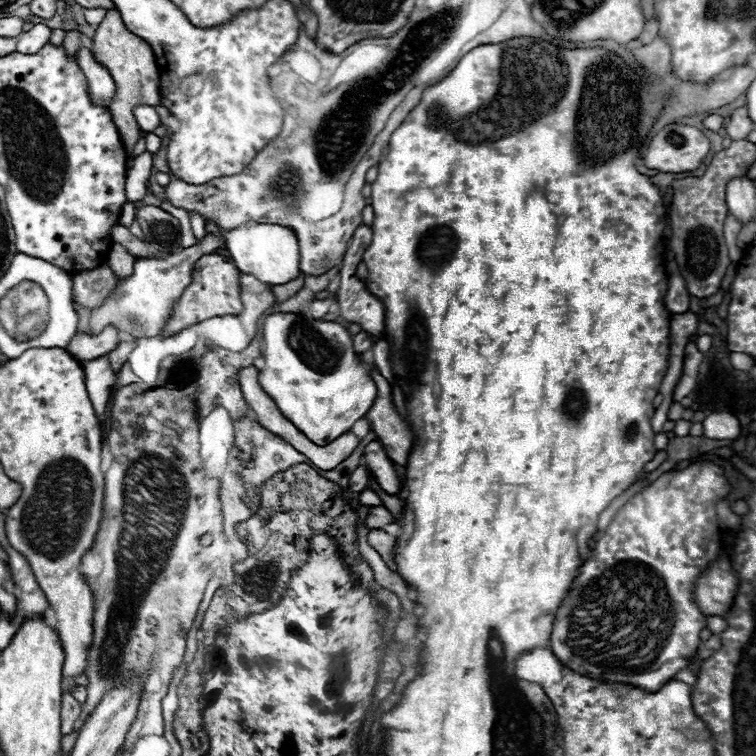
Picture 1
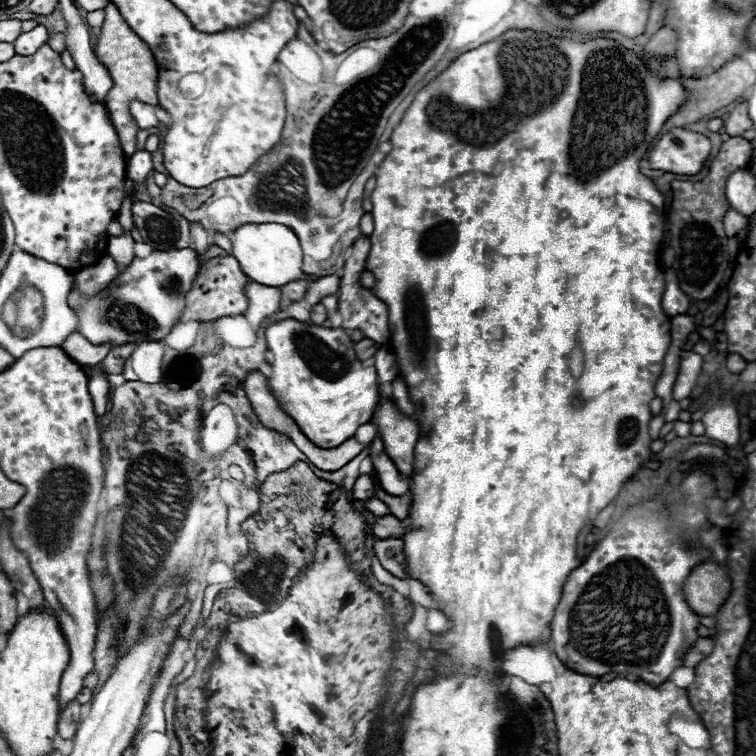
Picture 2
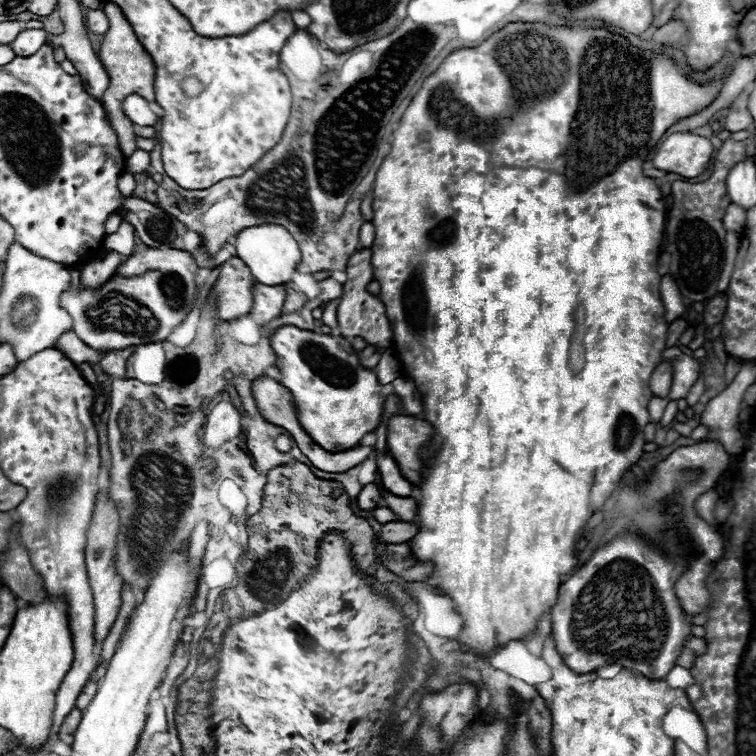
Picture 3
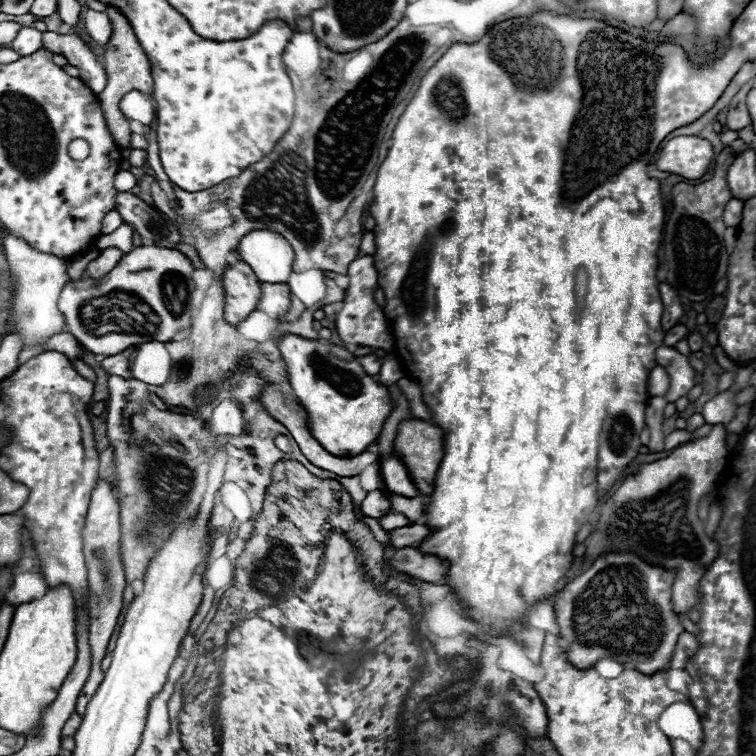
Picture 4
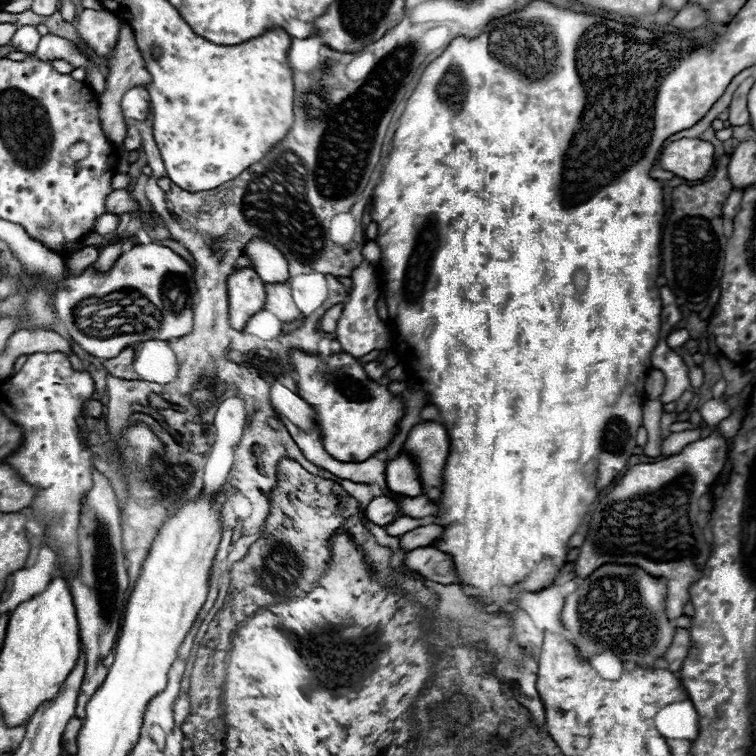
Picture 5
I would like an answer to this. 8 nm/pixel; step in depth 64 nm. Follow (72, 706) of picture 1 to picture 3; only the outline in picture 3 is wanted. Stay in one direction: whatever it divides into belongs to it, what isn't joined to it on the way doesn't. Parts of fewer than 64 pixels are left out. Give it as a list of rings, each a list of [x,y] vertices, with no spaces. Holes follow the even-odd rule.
[[[74,706],[74,710],[70,710],[70,714],[64,718],[64,722],[62,722],[62,726],[60,726],[60,738],[62,738],[66,744],[72,742],[72,736],[74,736],[74,732],[76,732],[80,720],[82,720],[82,710],[78,710],[78,708]]]

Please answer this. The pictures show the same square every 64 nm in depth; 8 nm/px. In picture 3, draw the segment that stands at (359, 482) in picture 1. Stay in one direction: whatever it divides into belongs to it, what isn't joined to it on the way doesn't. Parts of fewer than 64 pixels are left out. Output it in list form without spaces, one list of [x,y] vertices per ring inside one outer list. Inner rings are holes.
[[[366,484],[360,488],[360,494],[356,498],[358,506],[362,510],[372,510],[374,506],[380,504],[380,488],[376,484]]]

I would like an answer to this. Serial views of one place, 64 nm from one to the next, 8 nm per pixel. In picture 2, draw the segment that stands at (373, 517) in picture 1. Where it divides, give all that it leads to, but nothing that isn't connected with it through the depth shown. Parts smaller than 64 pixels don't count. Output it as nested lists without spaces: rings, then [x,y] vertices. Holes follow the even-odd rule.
[[[388,514],[388,516],[378,516],[376,522],[370,526],[370,532],[374,536],[378,536],[378,538],[390,538],[390,536],[394,536],[398,532],[404,532],[406,528],[408,528],[406,522],[400,522],[392,514]]]

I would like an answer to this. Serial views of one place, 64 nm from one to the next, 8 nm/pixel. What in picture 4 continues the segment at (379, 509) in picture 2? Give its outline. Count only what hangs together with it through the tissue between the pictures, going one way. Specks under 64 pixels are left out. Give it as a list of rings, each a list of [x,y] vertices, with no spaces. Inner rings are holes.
[[[390,512],[390,514],[384,514],[382,518],[378,518],[378,522],[380,522],[380,526],[382,526],[384,530],[402,528],[402,526],[408,526],[408,524],[412,524],[412,522],[408,522],[408,518],[404,518],[402,514],[394,514],[394,512]]]

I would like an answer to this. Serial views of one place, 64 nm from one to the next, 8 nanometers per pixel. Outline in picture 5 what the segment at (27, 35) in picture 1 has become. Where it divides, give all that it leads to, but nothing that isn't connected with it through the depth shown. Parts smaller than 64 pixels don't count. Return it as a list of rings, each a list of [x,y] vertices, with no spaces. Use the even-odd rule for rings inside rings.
[[[20,26],[12,38],[12,46],[18,50],[18,52],[24,52],[24,54],[34,54],[34,50],[38,48],[38,42],[40,42],[40,32],[34,28],[34,26]]]

